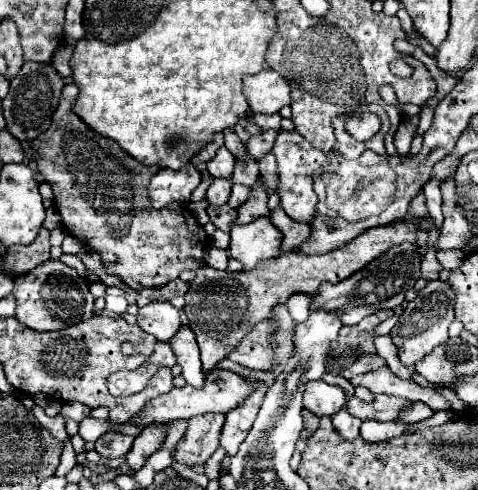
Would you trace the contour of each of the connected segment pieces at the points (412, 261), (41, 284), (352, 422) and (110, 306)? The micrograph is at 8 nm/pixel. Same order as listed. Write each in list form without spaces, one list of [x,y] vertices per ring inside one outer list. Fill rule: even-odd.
[[[401,243],[397,247],[391,247],[379,259],[373,259],[367,267],[363,267],[349,279],[337,285],[323,283],[319,289],[319,295],[315,295],[311,301],[311,309],[315,307],[315,309],[337,313],[345,325],[357,325],[363,317],[379,309],[395,309],[397,305],[401,305],[405,301],[405,293],[421,277],[419,267],[421,267],[419,247],[415,243]]]
[[[47,261],[23,277],[15,279],[13,297],[17,299],[15,319],[35,331],[59,331],[71,327],[71,323],[81,323],[91,319],[95,297],[89,291],[87,281],[83,281],[73,267],[61,261]]]
[[[345,405],[339,413],[335,413],[331,419],[333,419],[333,427],[339,431],[339,435],[341,435],[343,439],[355,439],[355,437],[359,437],[361,421],[349,415],[347,405]]]
[[[107,295],[105,297],[105,303],[106,303],[105,308],[108,311],[111,311],[117,314],[122,314],[123,312],[125,312],[129,305],[128,301],[124,296]]]

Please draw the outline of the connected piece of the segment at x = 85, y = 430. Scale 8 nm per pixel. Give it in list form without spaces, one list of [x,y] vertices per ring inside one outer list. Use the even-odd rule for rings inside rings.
[[[87,417],[87,419],[79,421],[77,425],[79,425],[79,435],[83,437],[83,441],[97,441],[105,431],[111,431],[107,421],[93,419],[93,417]]]

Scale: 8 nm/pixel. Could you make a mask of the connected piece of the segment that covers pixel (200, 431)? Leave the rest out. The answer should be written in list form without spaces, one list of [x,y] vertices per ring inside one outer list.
[[[213,413],[189,419],[183,439],[171,451],[173,459],[187,467],[205,465],[205,461],[219,447],[219,435],[223,423],[225,415],[213,415]]]

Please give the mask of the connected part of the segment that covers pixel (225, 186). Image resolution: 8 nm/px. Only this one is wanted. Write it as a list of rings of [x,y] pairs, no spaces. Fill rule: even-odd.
[[[213,179],[209,191],[207,191],[207,199],[213,205],[225,205],[229,201],[231,195],[231,181],[227,179]]]

